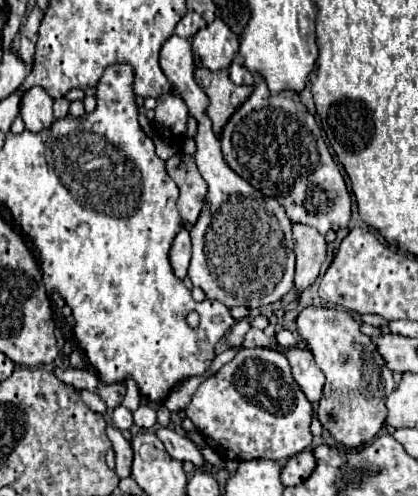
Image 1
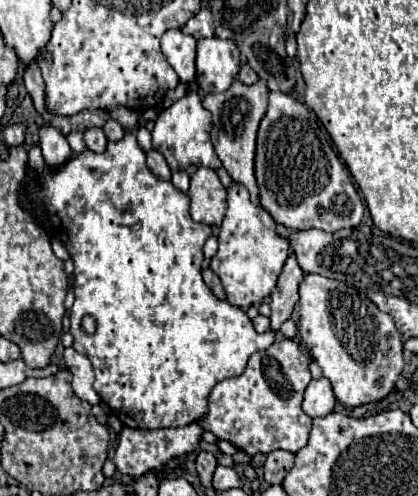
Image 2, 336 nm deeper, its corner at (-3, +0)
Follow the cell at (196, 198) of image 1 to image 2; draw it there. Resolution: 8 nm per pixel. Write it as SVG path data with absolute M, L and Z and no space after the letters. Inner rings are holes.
M199 167L191 177L189 187L191 217L205 225L221 225L227 209L227 191L221 185L217 173L207 167Z

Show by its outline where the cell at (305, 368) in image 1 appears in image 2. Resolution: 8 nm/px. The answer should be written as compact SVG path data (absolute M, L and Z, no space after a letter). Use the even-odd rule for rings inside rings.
M325 377L313 379L305 389L303 411L315 419L315 417L329 415L333 407L335 407L335 395L331 391L331 383Z

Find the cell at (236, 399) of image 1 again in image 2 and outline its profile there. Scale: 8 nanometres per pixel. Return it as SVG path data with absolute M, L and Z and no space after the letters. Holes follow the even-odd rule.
M277 339L269 349L257 351L255 355L251 355L247 369L239 377L225 379L213 387L209 397L209 413L203 421L199 421L199 425L205 431L215 433L219 439L225 439L237 445L237 449L249 453L251 457L255 453L267 455L275 449L297 453L309 441L309 431L311 431L311 417L305 415L301 409L303 391L311 383L309 363L311 363L309 353L301 351L293 339Z

